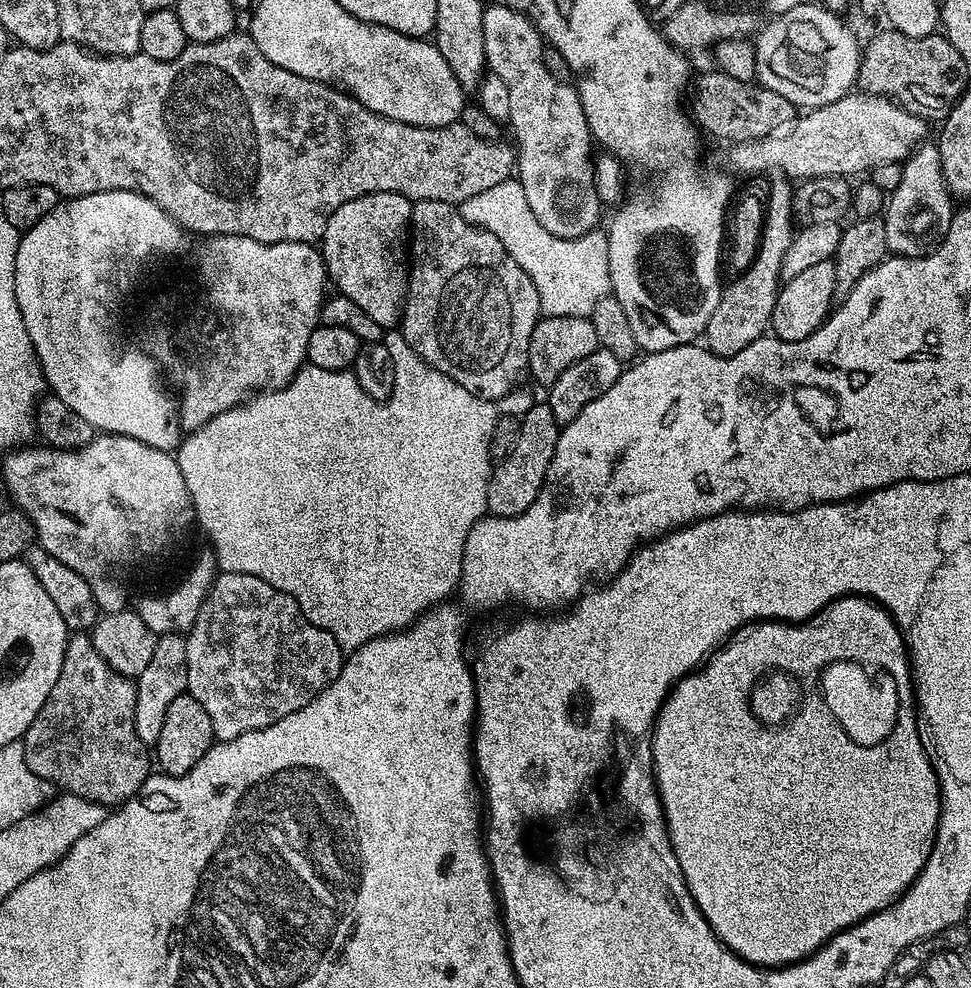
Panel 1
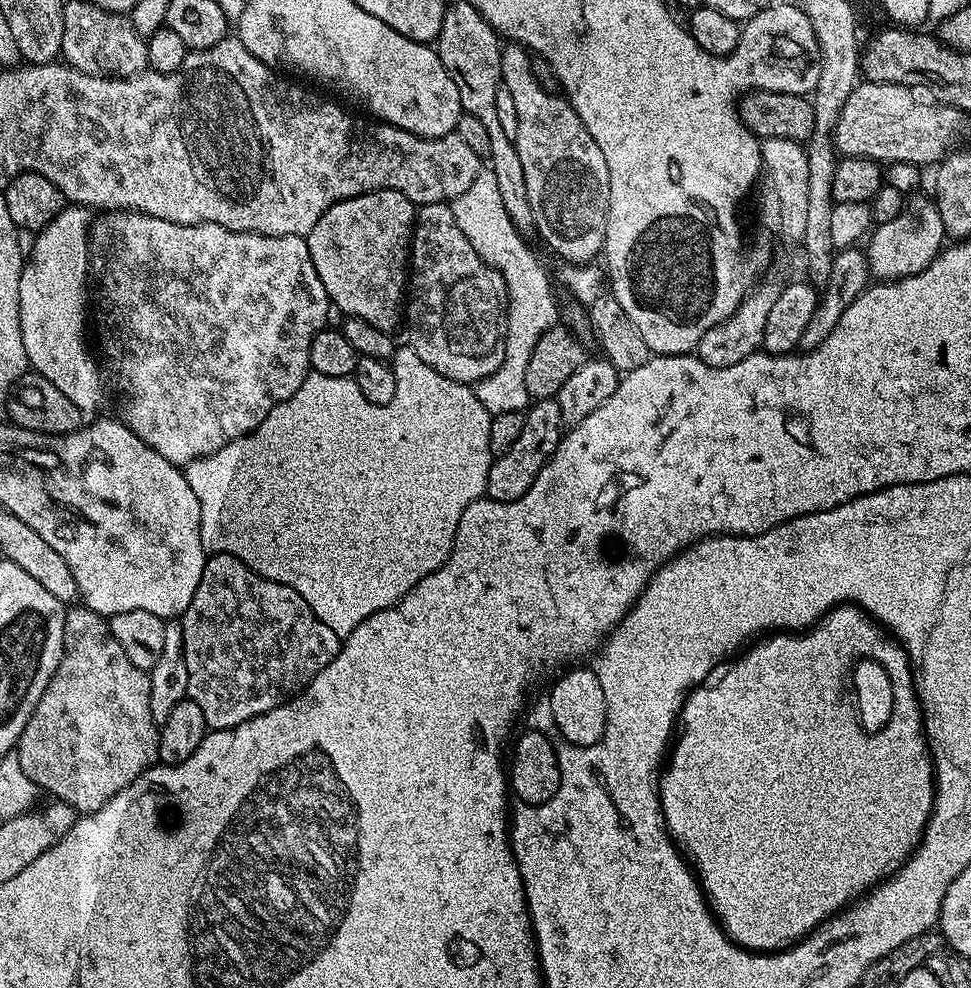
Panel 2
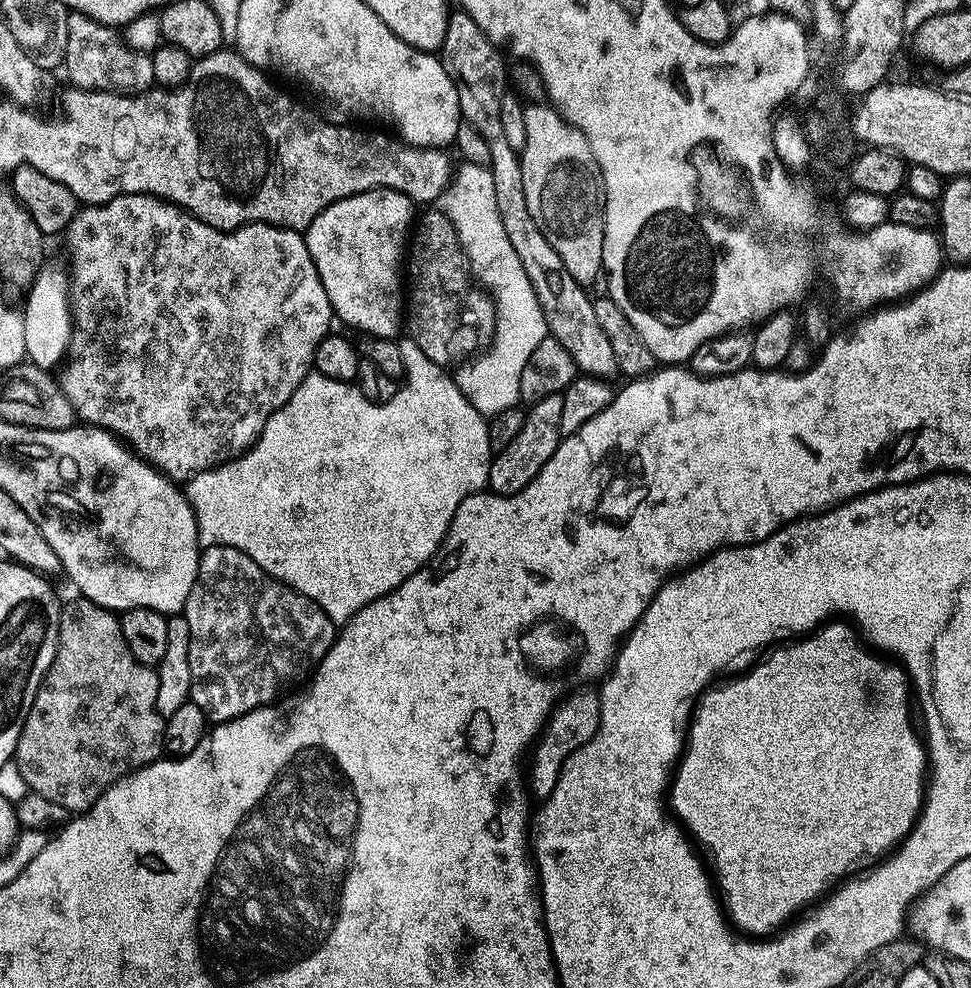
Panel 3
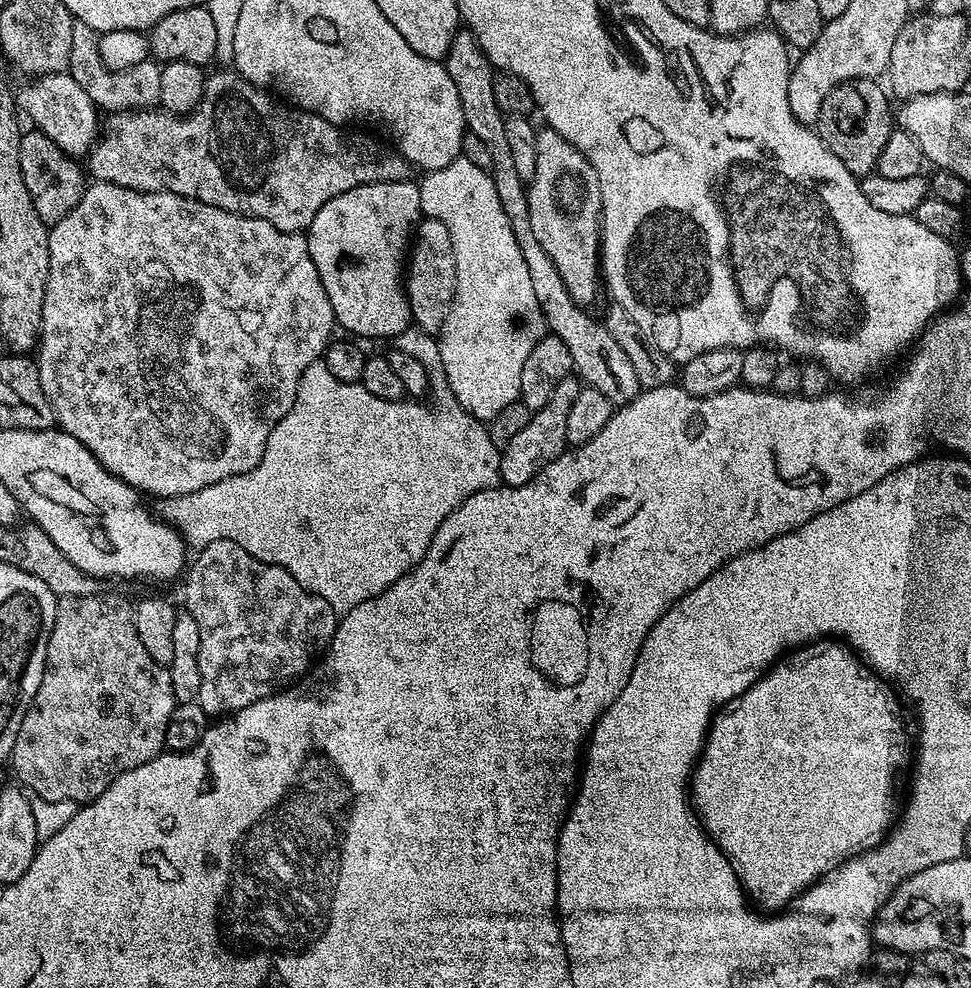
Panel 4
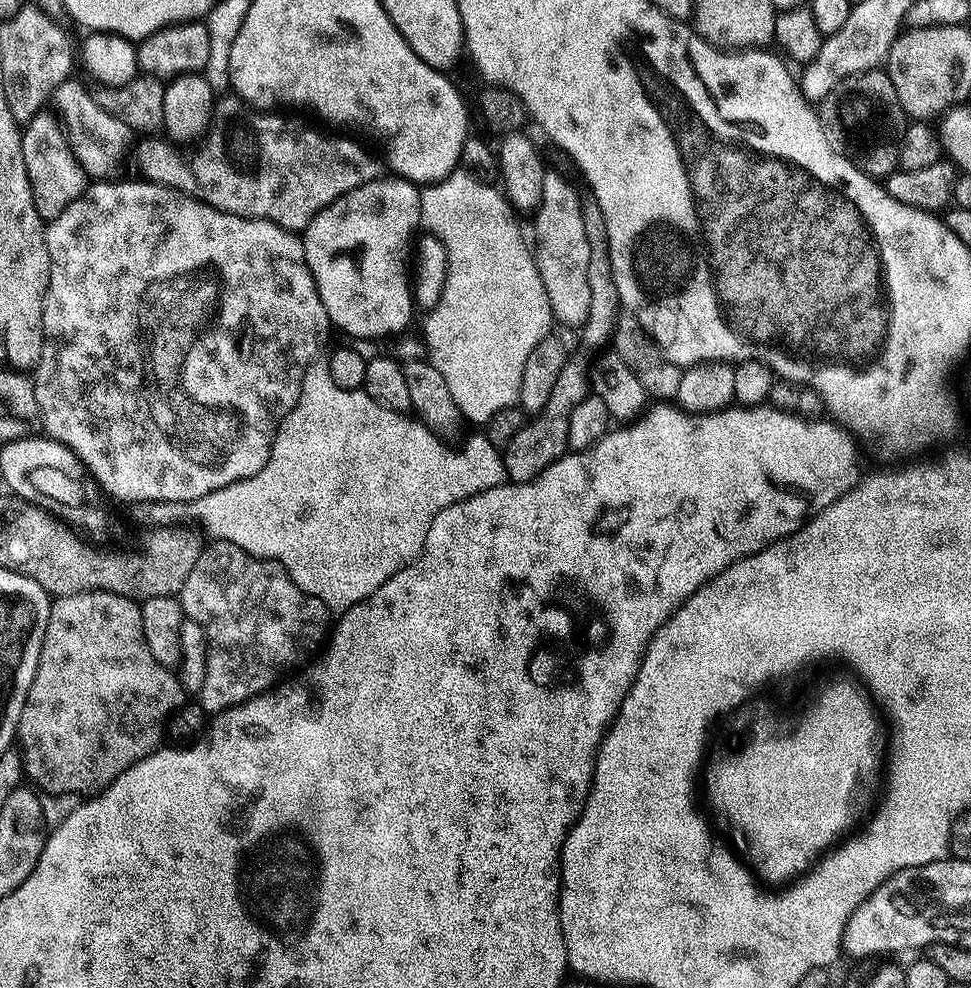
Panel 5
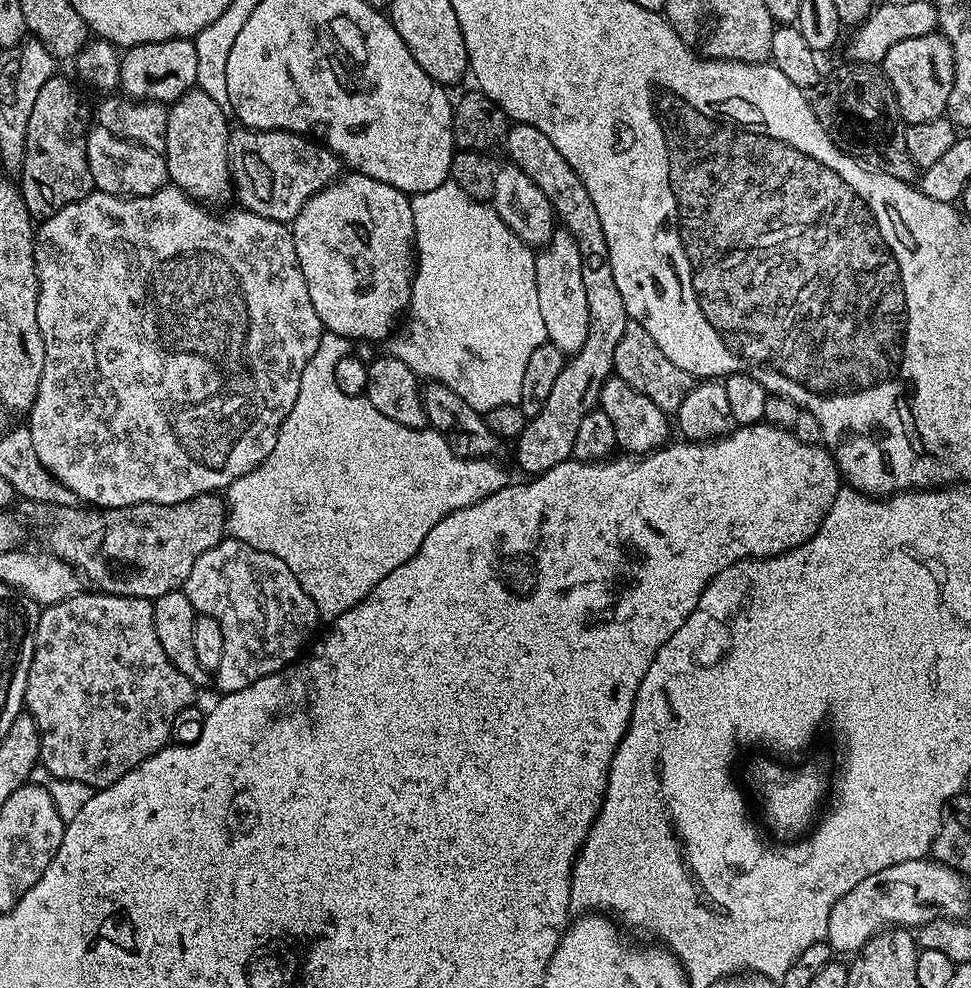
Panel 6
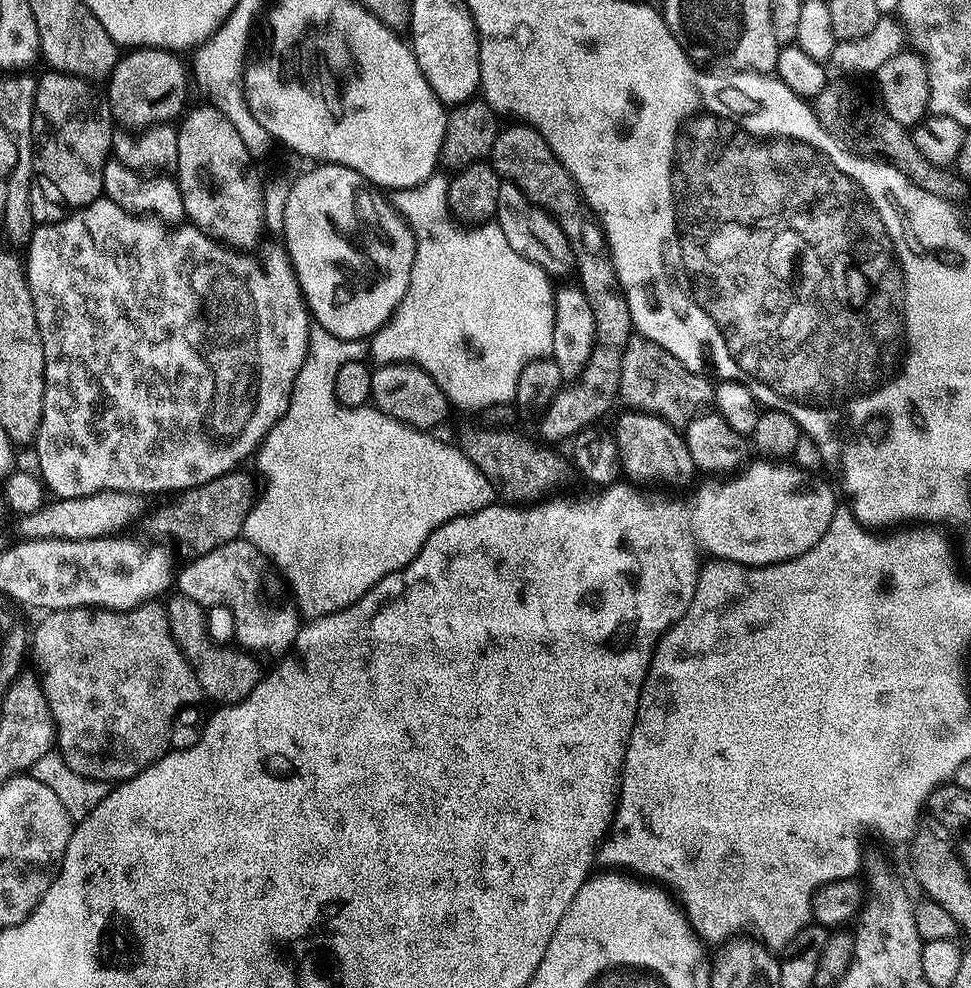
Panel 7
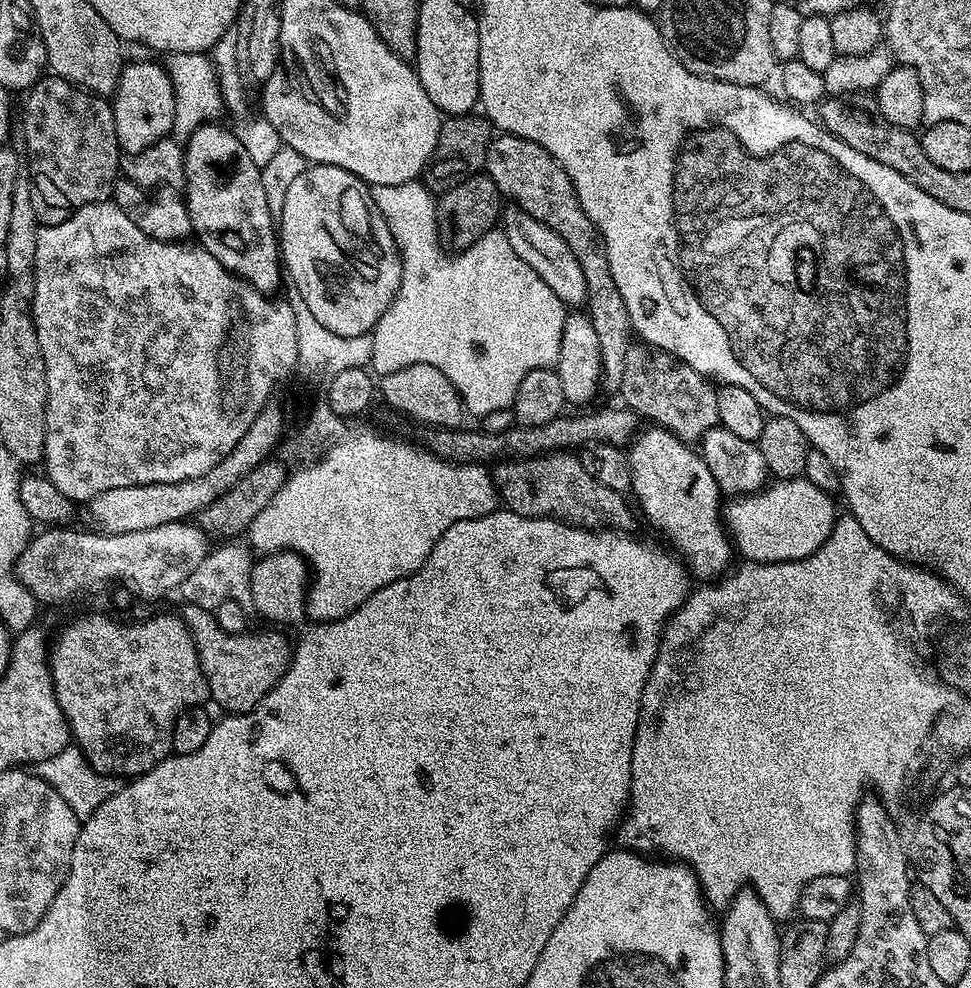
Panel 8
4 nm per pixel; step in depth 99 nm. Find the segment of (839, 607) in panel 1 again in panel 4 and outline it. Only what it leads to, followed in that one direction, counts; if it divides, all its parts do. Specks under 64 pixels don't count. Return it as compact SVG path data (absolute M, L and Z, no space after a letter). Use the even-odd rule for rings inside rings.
M821 638L815 642L809 642L795 650L789 651L775 666L769 667L764 675L759 680L755 680L750 687L747 688L740 696L735 696L727 704L723 705L713 715L711 724L706 728L706 739L702 745L702 751L699 753L698 759L694 765L694 771L690 777L690 800L696 809L696 815L700 818L700 823L703 824L705 832L708 833L709 838L715 842L724 852L725 858L732 863L732 869L740 884L744 888L744 895L757 909L760 910L784 910L789 907L790 902L795 901L796 897L800 895L817 880L821 880L826 873L834 871L838 865L844 864L852 856L861 856L863 852L868 852L875 848L881 840L884 839L886 833L889 831L890 825L893 823L894 817L898 812L898 804L896 808L896 788L892 783L896 780L896 771L900 768L900 763L904 759L909 759L910 744L908 748L908 736L904 733L904 724L900 721L900 704L901 701L896 701L897 693L894 691L893 685L887 679L881 678L877 673L873 672L863 660L860 659L857 653L853 652L851 648L845 646L843 643L837 642L832 638ZM840 780L885 780L888 784L840 784Z

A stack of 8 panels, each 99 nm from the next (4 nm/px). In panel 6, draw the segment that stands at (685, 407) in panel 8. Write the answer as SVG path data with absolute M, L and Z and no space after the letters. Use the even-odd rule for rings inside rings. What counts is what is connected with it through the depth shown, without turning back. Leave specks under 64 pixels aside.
M629 320L626 326L626 334L622 334L622 339L618 342L618 347L614 350L614 372L622 378L622 382L630 382L638 394L646 394L658 410L674 414L678 406L682 406L686 394L690 394L694 383L694 377L682 370L682 366L674 366L662 350L658 350L658 342L646 334L646 330L636 320Z

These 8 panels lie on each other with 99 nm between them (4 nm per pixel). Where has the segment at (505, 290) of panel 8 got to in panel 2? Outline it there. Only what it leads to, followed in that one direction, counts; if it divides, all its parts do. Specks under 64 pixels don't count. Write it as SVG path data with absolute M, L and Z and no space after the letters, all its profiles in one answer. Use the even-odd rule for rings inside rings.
M481 170L478 178L470 182L470 188L458 194L458 198L451 201L450 207L454 222L458 222L458 230L466 234L470 246L478 250L478 254L491 268L497 268L503 274L508 287L504 361L498 370L494 370L494 374L476 381L476 397L493 416L507 411L524 412L530 404L526 390L526 366L530 363L530 354L534 354L538 338L542 338L546 330L557 327L562 316L561 305L556 305L552 280L548 277L543 262L536 257L535 250L524 241L527 239L514 226L510 214L506 212L498 182L490 170Z

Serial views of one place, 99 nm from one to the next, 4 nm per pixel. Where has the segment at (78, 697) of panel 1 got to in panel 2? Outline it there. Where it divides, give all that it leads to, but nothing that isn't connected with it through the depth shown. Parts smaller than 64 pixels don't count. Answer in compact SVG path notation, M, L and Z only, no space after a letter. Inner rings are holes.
M72 606L65 611L64 649L58 670L54 670L52 681L38 706L34 706L34 714L30 714L30 722L22 730L14 755L22 762L26 778L41 793L49 792L53 801L69 804L77 814L96 812L106 806L114 794L130 786L130 782L160 760L160 730L150 714L148 673L126 658L126 650L110 634L107 619L94 610Z

